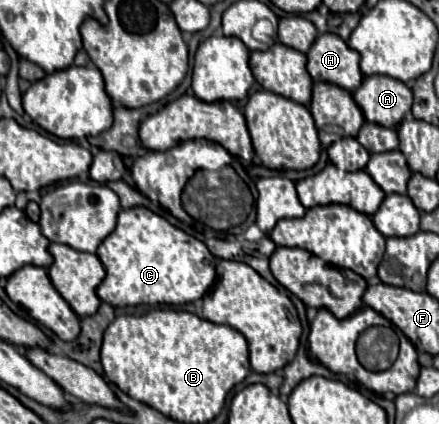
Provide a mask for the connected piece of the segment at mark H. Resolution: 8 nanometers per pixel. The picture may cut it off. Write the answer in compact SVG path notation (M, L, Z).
M323 33L315 39L307 53L307 71L313 81L335 83L347 91L355 91L363 81L359 53L335 33Z

